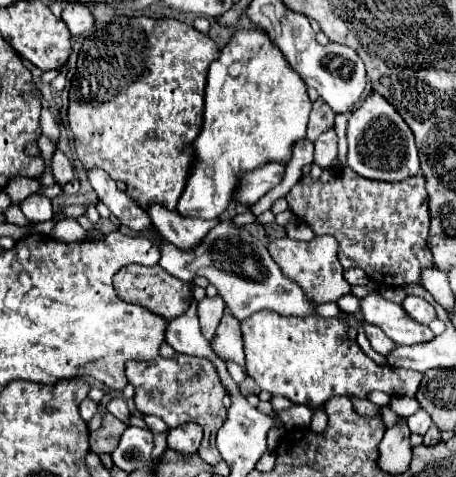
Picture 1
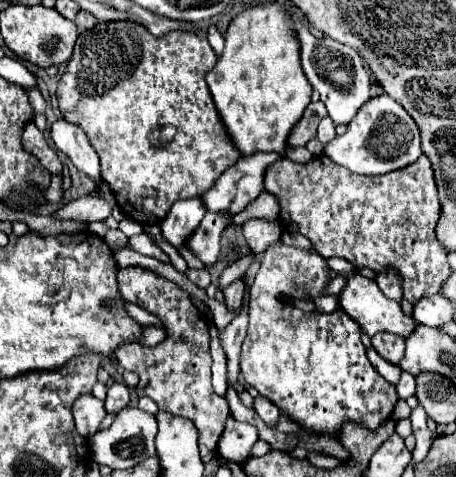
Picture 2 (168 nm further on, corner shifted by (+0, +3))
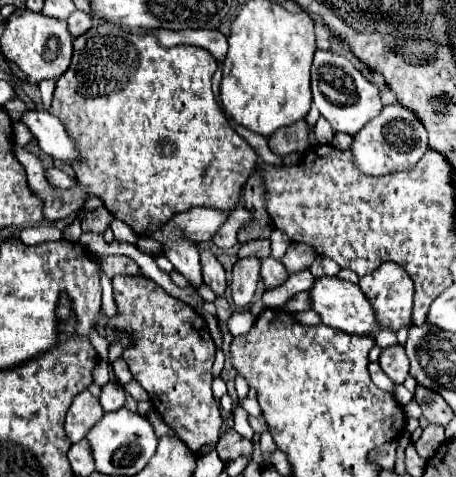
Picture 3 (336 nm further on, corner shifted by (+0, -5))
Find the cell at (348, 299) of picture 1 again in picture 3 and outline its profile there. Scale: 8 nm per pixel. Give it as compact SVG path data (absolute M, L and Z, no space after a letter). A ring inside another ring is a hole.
M314 310L298 312L298 314L294 314L294 318L296 318L300 324L306 324L306 326L316 326L316 324L320 322L320 316L318 316Z

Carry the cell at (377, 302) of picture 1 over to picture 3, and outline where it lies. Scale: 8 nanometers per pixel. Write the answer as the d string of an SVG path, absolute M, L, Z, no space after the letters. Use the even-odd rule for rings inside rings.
M330 276L314 278L314 284L310 288L310 304L312 304L312 310L318 312L320 320L330 328L336 328L336 330L342 330L342 332L348 332L348 334L368 334L368 332L372 332L376 336L376 346L380 346L380 348L388 348L388 346L396 344L396 332L392 332L390 328L380 328L376 324L374 310L372 310L368 298L364 296L364 292L360 290L358 284L344 282L336 276L334 278L330 278Z

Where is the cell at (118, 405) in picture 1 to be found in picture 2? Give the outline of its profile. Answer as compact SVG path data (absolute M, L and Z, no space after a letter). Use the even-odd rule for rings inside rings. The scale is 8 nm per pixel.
M120 382L110 384L106 396L106 412L118 412L128 406L128 388Z

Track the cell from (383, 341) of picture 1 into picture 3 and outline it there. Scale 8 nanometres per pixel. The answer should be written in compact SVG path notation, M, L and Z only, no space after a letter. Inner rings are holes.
M400 344L382 350L378 364L386 372L386 376L390 380L394 380L396 384L402 384L406 380L406 376L408 376L408 370L410 370L408 356L406 356L406 352L404 352L404 348Z

